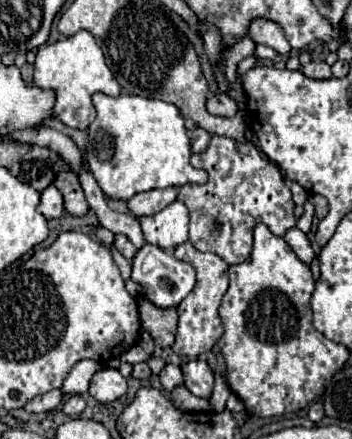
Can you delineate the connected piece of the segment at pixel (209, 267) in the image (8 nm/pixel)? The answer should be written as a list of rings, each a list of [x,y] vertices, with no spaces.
[[[190,241],[180,243],[174,249],[174,257],[180,259],[180,261],[190,263],[196,269],[196,287],[176,307],[176,311],[178,311],[178,331],[176,331],[176,341],[172,345],[172,351],[176,355],[196,357],[200,353],[208,353],[214,347],[214,343],[222,337],[224,329],[222,329],[222,321],[218,317],[218,307],[220,307],[222,295],[228,289],[228,263],[214,253],[202,253],[198,249],[194,249],[194,245]]]

